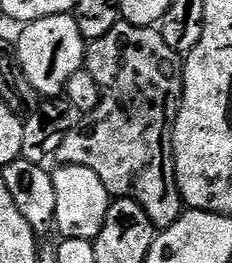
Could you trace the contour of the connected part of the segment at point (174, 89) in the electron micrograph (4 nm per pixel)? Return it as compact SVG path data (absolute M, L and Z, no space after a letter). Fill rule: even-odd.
M120 22L117 26L113 26L113 30L109 30L109 34L105 34L105 38L90 41L85 48L85 68L86 71L93 74L93 78L97 78L97 82L103 91L103 100L97 106L97 110L86 113L82 117L80 124L65 135L64 141L61 142L61 146L58 146L53 155L56 165L85 166L89 170L93 170L93 174L97 174L97 178L101 178L101 182L105 182L105 186L111 191L112 197L123 197L139 203L147 211L156 229L159 230L173 226L173 222L177 222L177 218L183 215L185 211L183 198L179 195L179 187L175 177L175 159L171 149L173 121L175 115L179 113L179 104L183 100L183 65L184 61L181 59L180 53L169 50L169 46L165 46L165 38L154 27L142 28L141 26Z

